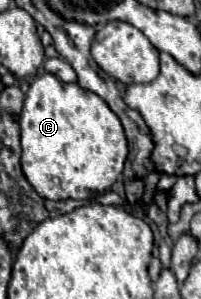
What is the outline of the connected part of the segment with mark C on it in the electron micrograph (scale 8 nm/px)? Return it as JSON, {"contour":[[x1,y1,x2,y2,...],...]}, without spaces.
{"contour":[[45,72,33,78,23,110,19,114,21,124,21,166,41,198,47,200,87,200,91,194,101,194,113,186,113,182,123,172,123,164,127,158,127,140,123,134,123,126,119,118,111,112,111,108,97,94,83,90,79,84,65,84,57,76]]}

